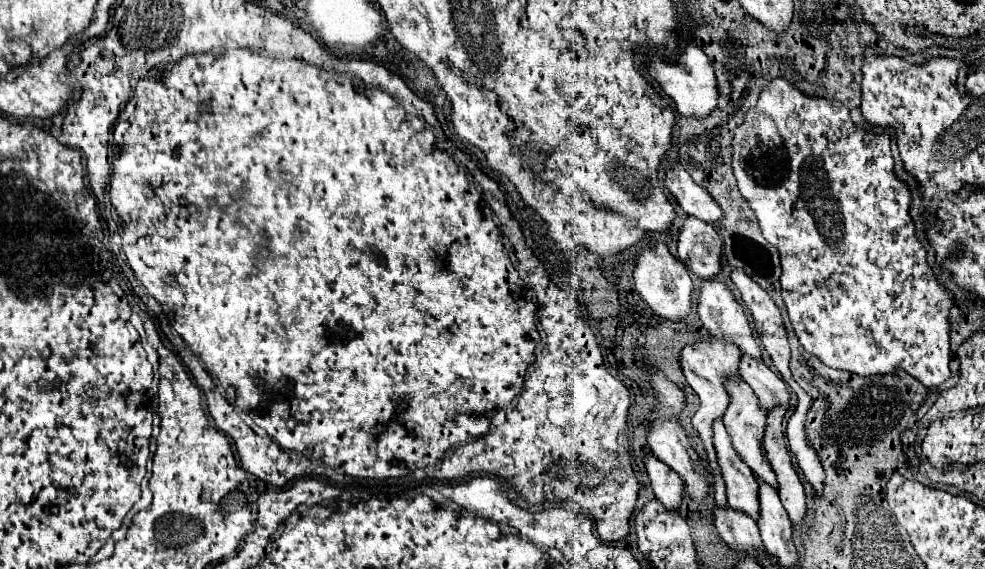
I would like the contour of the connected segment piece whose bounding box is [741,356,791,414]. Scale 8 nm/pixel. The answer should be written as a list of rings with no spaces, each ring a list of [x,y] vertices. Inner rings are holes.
[[[743,356],[741,376],[753,388],[753,392],[759,400],[759,406],[763,406],[763,410],[767,414],[771,412],[771,408],[775,408],[775,404],[783,404],[783,408],[787,408],[787,410],[791,408],[787,384],[771,368],[767,368],[761,360]]]

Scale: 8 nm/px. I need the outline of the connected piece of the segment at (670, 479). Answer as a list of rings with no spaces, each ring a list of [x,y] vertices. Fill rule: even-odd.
[[[653,454],[645,456],[645,468],[655,492],[655,498],[667,508],[667,510],[679,510],[683,500],[683,482],[679,476],[667,468],[661,460],[657,460]]]

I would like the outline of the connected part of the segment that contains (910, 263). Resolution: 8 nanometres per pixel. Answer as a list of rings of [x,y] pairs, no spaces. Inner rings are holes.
[[[775,78],[759,96],[759,102],[755,108],[750,108],[745,116],[743,124],[734,131],[733,142],[733,172],[737,178],[739,192],[743,198],[751,204],[753,212],[759,218],[759,226],[763,236],[779,250],[781,256],[781,294],[783,302],[787,306],[791,324],[795,328],[795,334],[799,336],[799,342],[803,348],[815,356],[819,356],[827,366],[847,370],[853,374],[861,376],[871,376],[871,374],[889,374],[895,372],[897,368],[903,368],[909,372],[913,378],[917,378],[921,384],[927,388],[937,386],[945,382],[951,372],[949,372],[949,360],[951,360],[951,350],[949,350],[949,310],[953,306],[951,296],[943,290],[943,286],[937,284],[931,268],[927,266],[927,254],[925,248],[921,246],[919,240],[915,240],[915,228],[909,218],[909,190],[903,182],[899,182],[893,174],[893,158],[891,158],[891,140],[887,132],[875,134],[875,132],[865,132],[855,128],[855,124],[849,118],[849,110],[839,104],[839,102],[827,102],[819,98],[809,98],[801,94],[793,84],[789,84],[783,78]],[[759,114],[769,116],[781,136],[779,146],[765,146],[763,140],[757,138],[753,126],[757,124]]]

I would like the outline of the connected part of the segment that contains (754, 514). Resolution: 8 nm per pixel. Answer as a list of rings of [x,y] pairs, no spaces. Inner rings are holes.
[[[721,420],[713,424],[713,432],[713,444],[717,450],[717,462],[723,470],[729,506],[759,522],[759,484],[755,484],[753,472],[741,462],[741,458],[733,450],[729,434]]]

